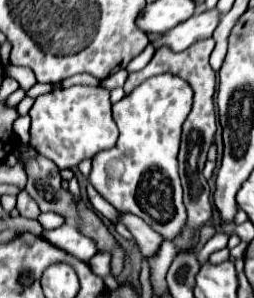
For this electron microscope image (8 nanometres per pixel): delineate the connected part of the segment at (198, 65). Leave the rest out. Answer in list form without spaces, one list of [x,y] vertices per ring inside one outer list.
[[[204,39],[204,41],[198,41],[194,43],[192,47],[188,47],[186,51],[180,51],[180,53],[172,53],[172,51],[166,51],[164,49],[158,49],[154,53],[154,57],[150,59],[150,63],[142,69],[142,71],[136,71],[136,73],[130,73],[126,83],[124,83],[124,91],[130,93],[134,87],[138,87],[138,83],[146,81],[148,77],[154,77],[154,75],[160,75],[160,73],[172,73],[172,75],[178,75],[182,77],[194,91],[194,105],[192,105],[192,111],[182,127],[182,145],[180,145],[180,155],[178,155],[178,163],[180,163],[180,179],[182,179],[182,187],[184,187],[184,203],[186,203],[186,209],[188,209],[188,229],[186,229],[186,235],[178,237],[174,243],[180,245],[180,247],[192,247],[192,239],[194,239],[194,233],[198,233],[198,229],[212,219],[214,215],[214,203],[212,203],[212,191],[208,187],[208,181],[204,179],[202,175],[202,169],[204,169],[204,163],[206,163],[206,153],[210,149],[210,143],[214,139],[214,131],[216,131],[216,113],[214,113],[214,93],[216,93],[216,73],[212,71],[210,63],[208,63],[208,57],[214,49],[214,39]]]

